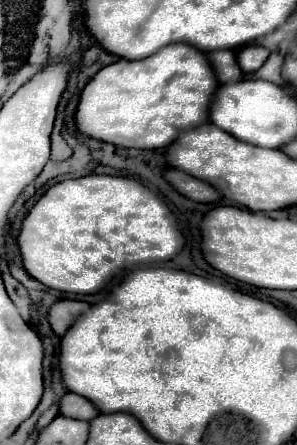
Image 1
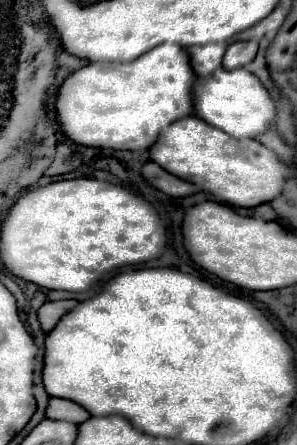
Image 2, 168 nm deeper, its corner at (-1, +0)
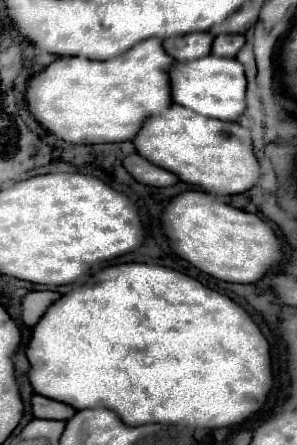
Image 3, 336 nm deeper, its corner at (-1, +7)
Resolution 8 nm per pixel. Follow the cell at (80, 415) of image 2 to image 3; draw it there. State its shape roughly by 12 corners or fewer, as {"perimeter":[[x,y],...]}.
{"perimeter":[[34,395],[32,413],[38,419],[68,421],[76,409]]}

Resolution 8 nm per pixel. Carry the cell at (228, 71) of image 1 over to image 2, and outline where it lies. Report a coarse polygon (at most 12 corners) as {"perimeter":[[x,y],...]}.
{"perimeter":[[228,44],[188,48],[196,76],[208,76],[222,68]]}

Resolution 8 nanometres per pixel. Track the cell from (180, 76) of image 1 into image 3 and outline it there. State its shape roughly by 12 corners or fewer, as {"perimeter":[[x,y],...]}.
{"perimeter":[[160,37],[62,57],[28,85],[68,143],[132,141],[172,105]]}

